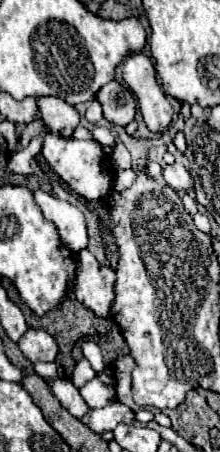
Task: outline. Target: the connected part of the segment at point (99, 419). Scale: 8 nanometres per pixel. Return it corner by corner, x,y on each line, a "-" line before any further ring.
114,400
114,402
110,402
106,408
90,410
90,412
82,418
82,422
84,422
90,430
102,434
102,432
106,432
106,430
114,430
120,422
124,422
124,424
136,424
136,416
134,416
134,412
132,412
128,406
124,406
122,402

